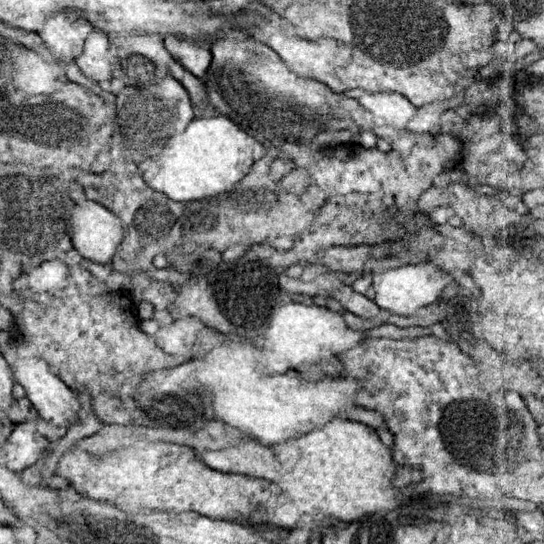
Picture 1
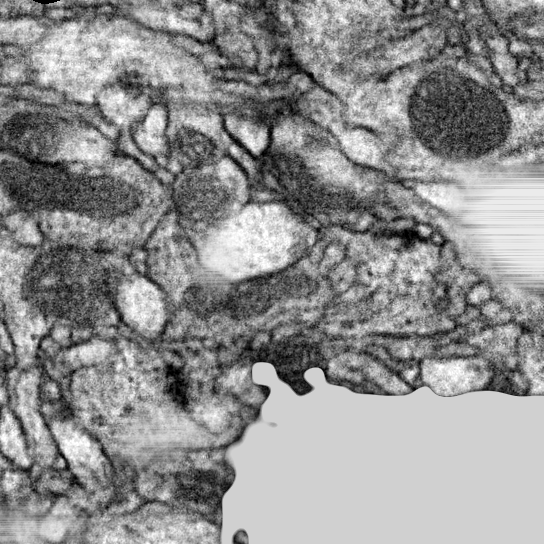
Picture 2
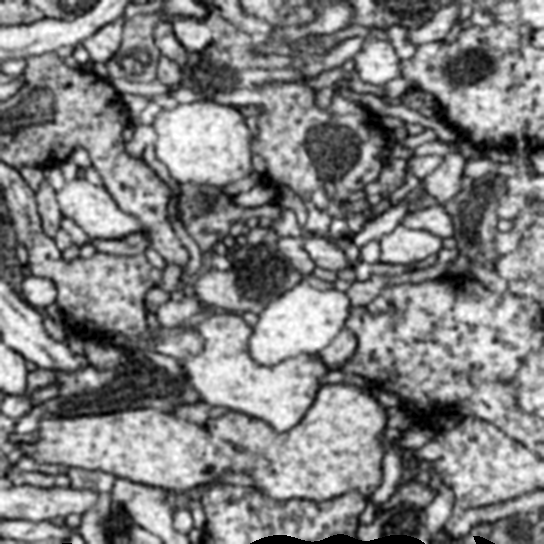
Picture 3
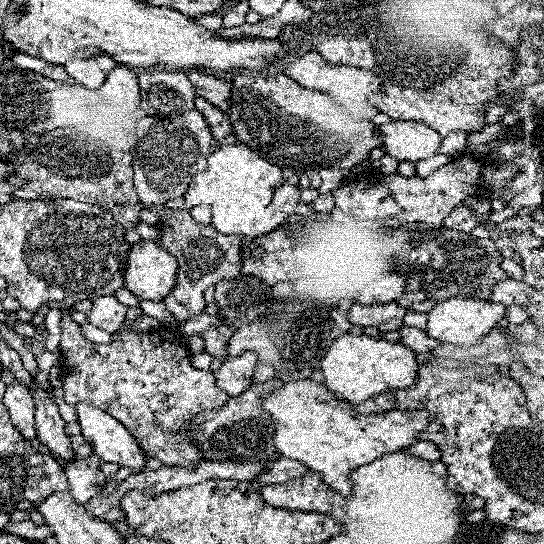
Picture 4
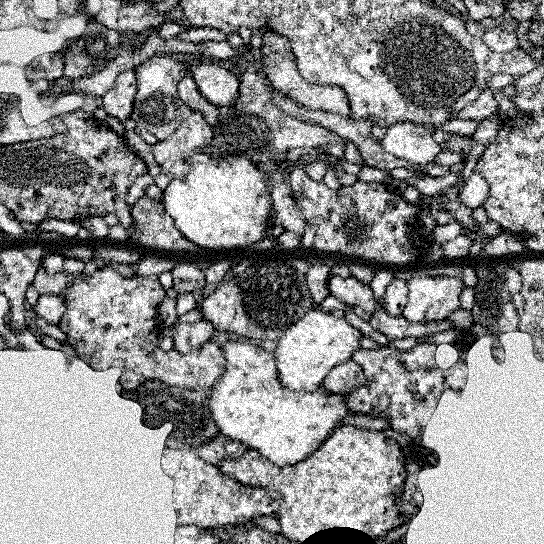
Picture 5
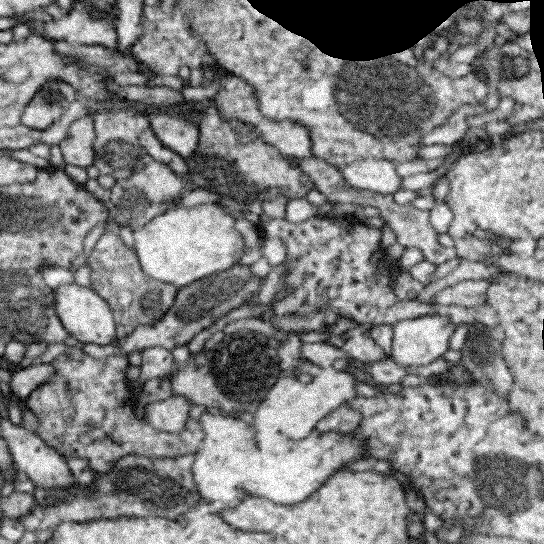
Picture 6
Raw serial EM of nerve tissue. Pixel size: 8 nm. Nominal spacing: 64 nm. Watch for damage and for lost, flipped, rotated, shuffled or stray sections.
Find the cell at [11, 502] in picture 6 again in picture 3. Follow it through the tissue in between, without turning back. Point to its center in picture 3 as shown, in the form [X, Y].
[15, 407]

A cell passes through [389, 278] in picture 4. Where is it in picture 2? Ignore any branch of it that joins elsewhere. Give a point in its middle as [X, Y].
[407, 350]

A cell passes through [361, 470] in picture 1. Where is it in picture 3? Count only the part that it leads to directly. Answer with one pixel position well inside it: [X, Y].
[335, 451]

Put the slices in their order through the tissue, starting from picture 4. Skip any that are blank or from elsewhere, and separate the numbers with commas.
4, 1, 2, 6, 5, 3

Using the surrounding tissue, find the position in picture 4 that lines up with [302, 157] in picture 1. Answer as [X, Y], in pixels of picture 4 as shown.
[324, 185]

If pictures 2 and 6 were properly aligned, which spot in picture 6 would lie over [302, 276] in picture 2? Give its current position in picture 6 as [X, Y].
[247, 272]

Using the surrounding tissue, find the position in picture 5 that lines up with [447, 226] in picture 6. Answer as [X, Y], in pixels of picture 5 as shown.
[487, 200]

